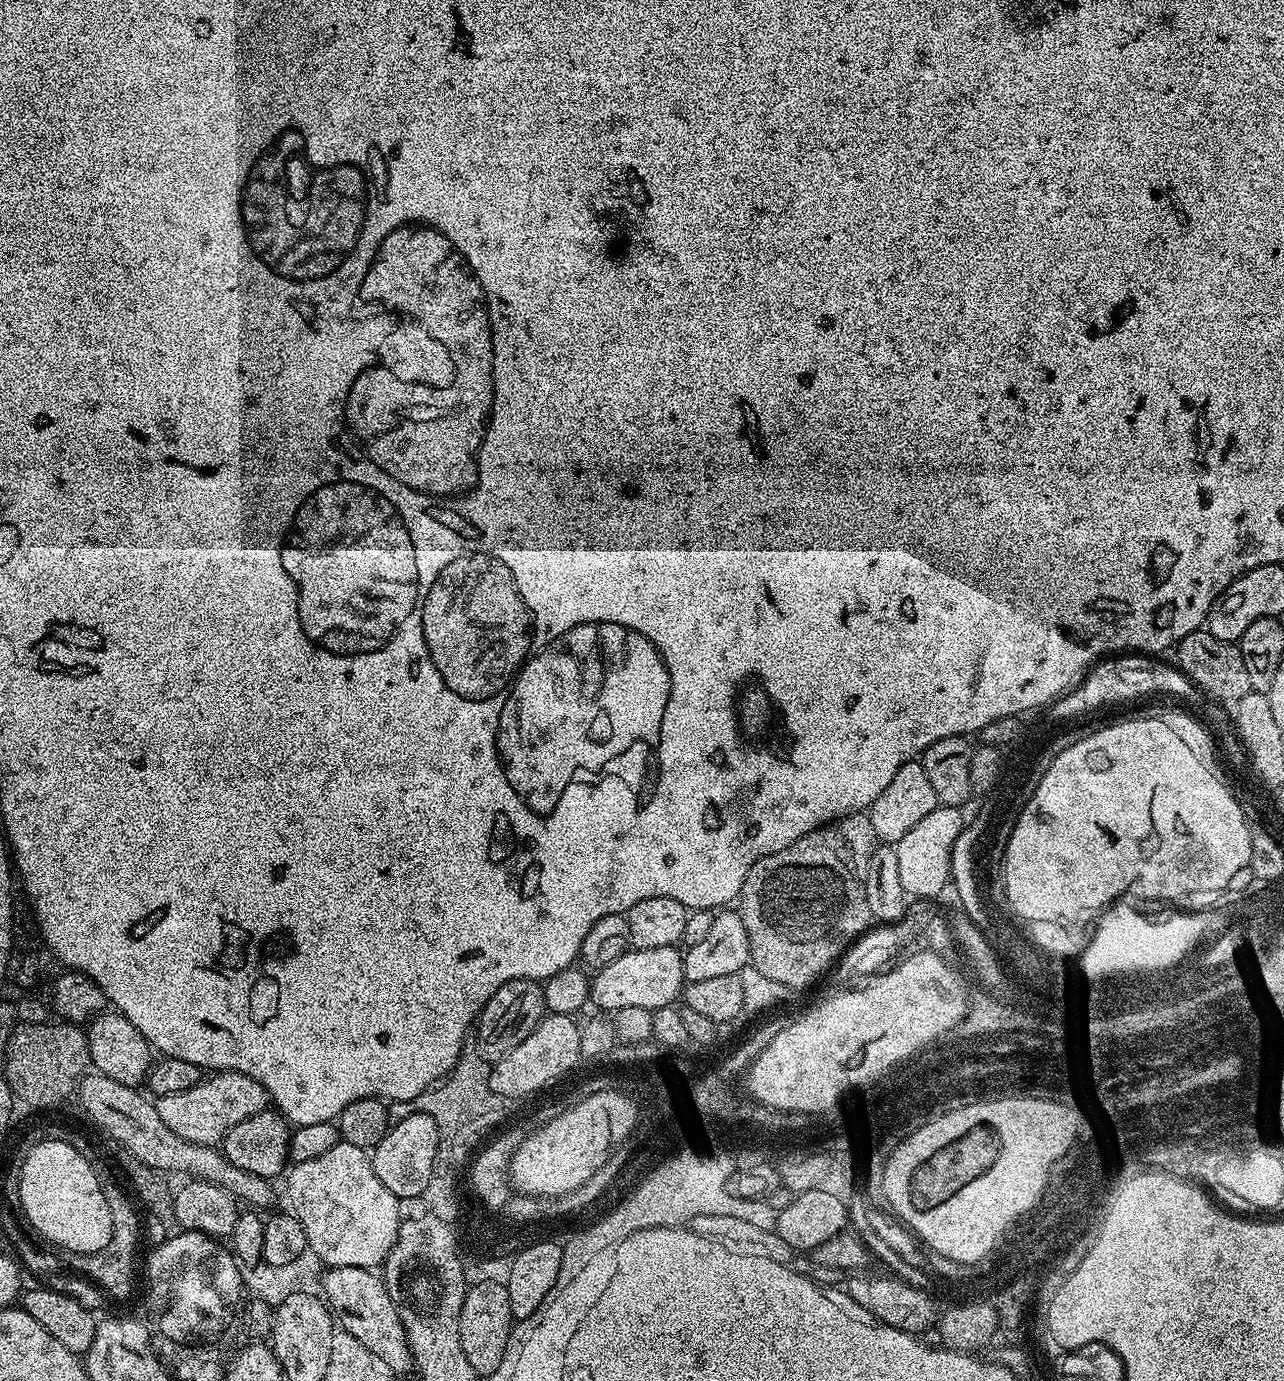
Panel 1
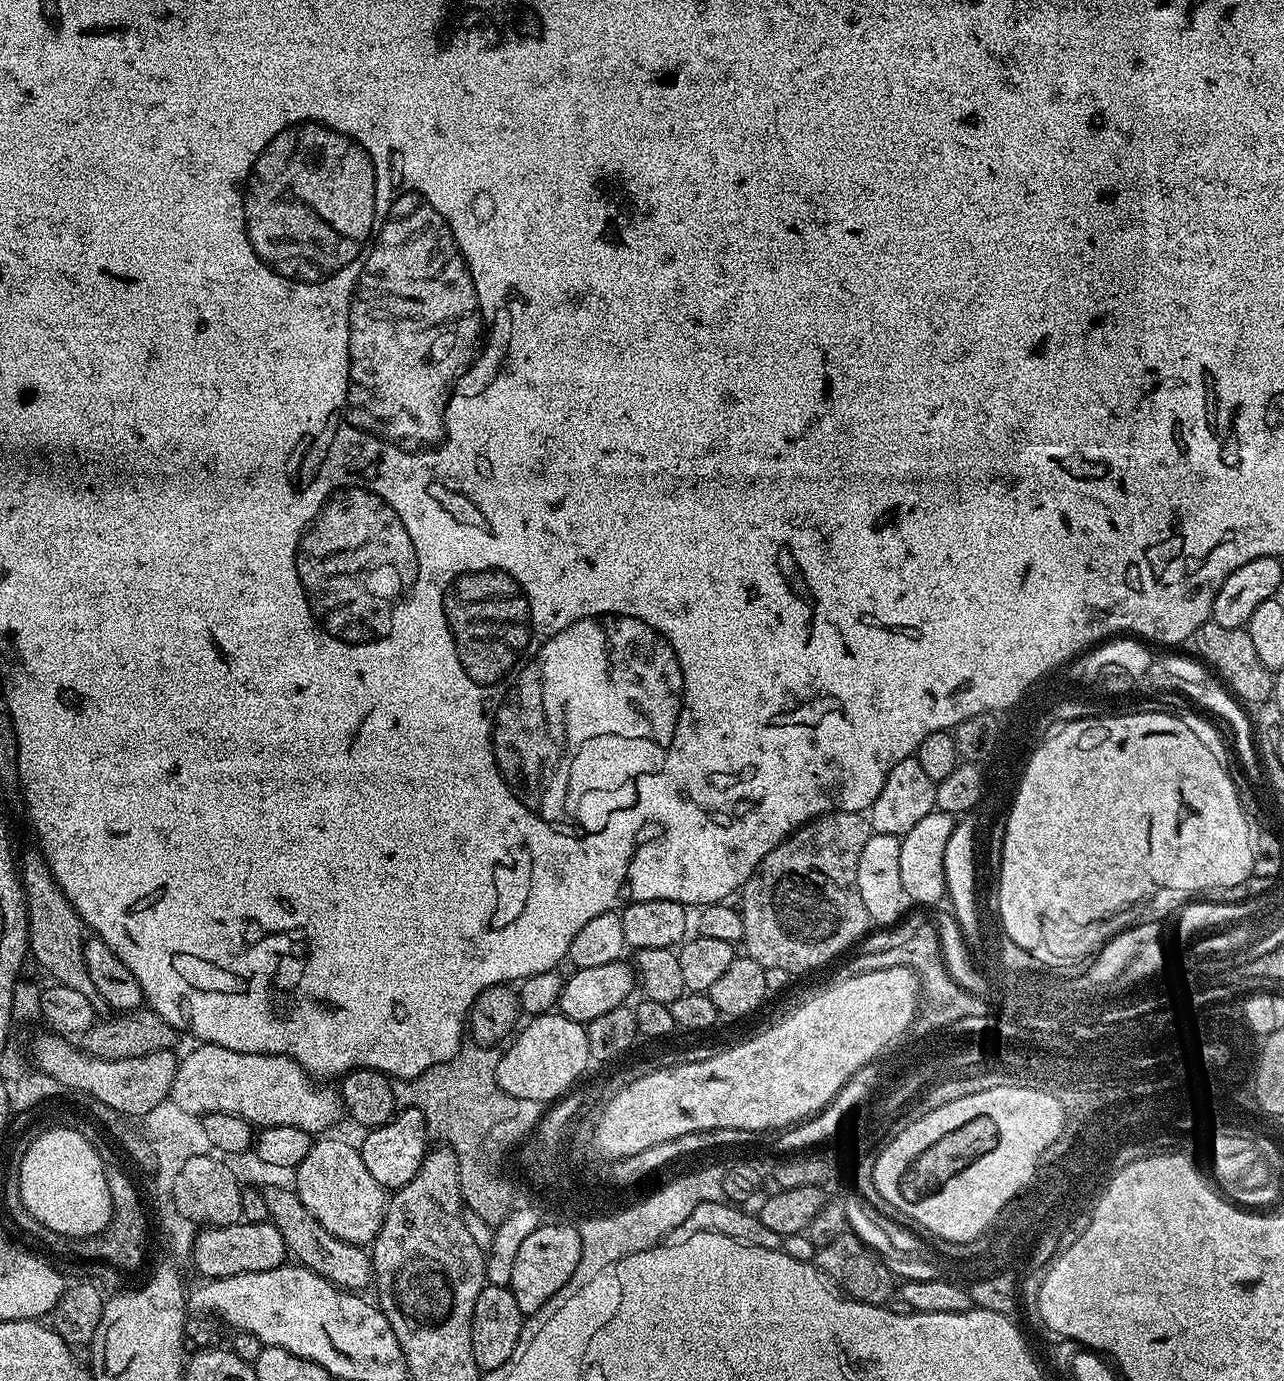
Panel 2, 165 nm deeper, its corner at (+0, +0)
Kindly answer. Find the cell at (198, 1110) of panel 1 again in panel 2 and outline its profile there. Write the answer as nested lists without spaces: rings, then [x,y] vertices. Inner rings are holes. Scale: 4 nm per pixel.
[[[203,1042],[195,1045],[197,1048],[193,1052],[188,1052],[177,1063],[176,1077],[172,1083],[172,1095],[171,1101],[176,1103],[182,1108],[182,1110],[189,1111],[190,1114],[199,1116],[201,1118],[214,1114],[215,1112],[221,1112],[222,1114],[234,1114],[235,1116],[242,1117],[243,1120],[248,1121],[253,1126],[259,1126],[260,1128],[269,1128],[270,1126],[298,1126],[302,1130],[313,1134],[324,1134],[327,1128],[332,1128],[340,1120],[340,1112],[342,1116],[342,1101],[339,1091],[335,1087],[323,1088],[323,1083],[317,1082],[313,1077],[309,1076],[304,1071],[304,1067],[298,1062],[294,1062],[288,1056],[267,1056],[266,1054],[242,1054],[238,1050],[226,1050],[226,1046],[214,1046],[213,1044],[205,1044]]]

